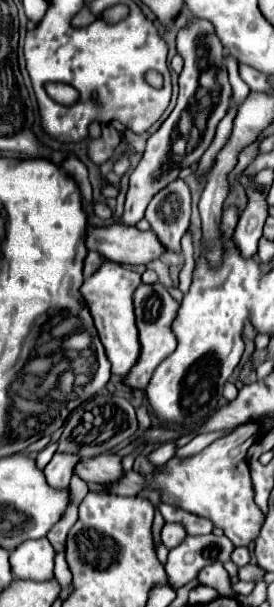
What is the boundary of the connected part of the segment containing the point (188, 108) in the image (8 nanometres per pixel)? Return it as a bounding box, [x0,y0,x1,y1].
[119,18,231,226]

